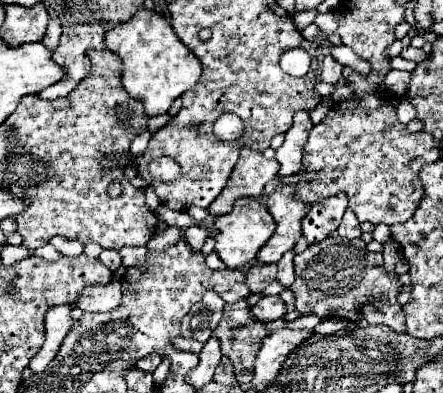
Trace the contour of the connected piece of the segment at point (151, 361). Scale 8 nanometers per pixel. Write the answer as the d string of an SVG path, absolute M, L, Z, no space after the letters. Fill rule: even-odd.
M149 354L149 356L145 356L145 358L141 358L141 360L137 362L137 370L153 372L159 364L161 364L161 356L159 356L159 354Z

